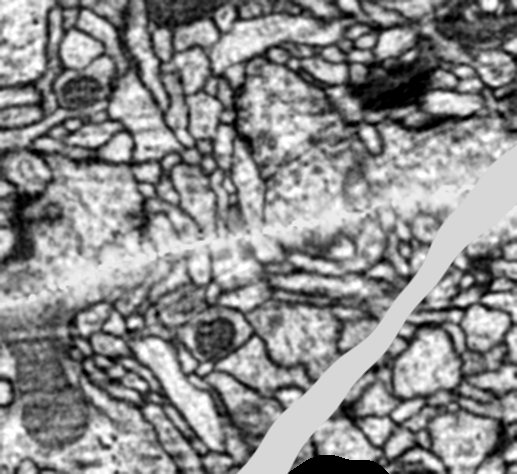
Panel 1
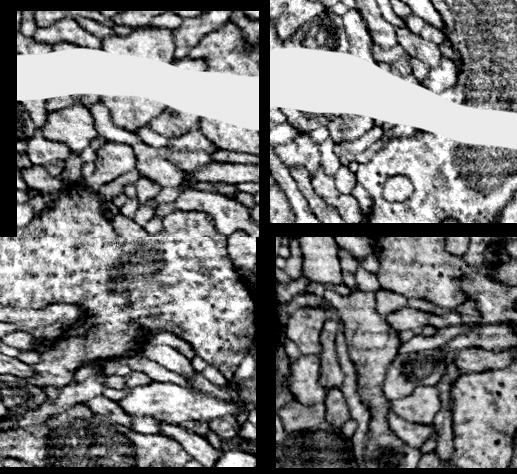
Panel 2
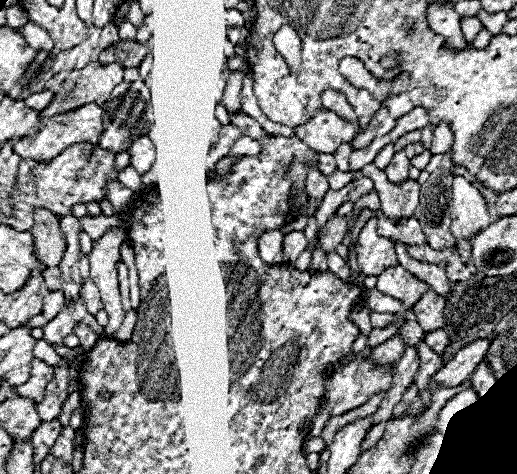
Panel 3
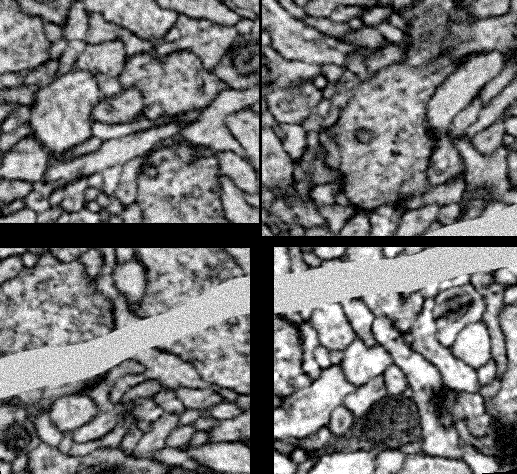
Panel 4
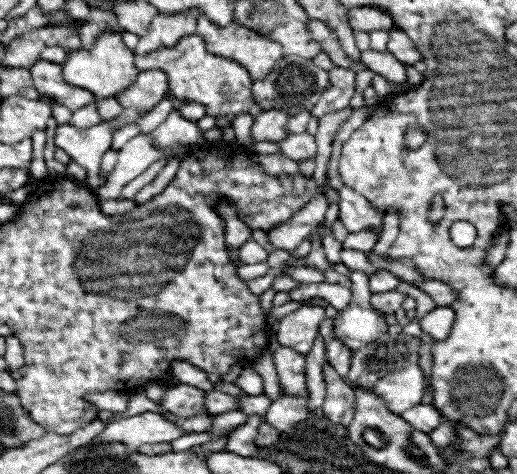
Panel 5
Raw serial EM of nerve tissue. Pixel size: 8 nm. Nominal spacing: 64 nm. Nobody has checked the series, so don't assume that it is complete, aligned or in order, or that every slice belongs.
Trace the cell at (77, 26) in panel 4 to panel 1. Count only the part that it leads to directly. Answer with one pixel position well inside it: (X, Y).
(401, 438)

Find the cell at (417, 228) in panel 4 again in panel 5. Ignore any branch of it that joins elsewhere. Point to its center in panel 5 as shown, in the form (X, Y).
(388, 302)

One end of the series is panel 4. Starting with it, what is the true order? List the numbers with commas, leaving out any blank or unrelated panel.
4, 1, 2, 5, 3

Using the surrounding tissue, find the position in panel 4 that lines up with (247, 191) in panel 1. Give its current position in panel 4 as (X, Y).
(244, 210)

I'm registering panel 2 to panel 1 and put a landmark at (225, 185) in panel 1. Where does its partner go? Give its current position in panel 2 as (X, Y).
(287, 252)

